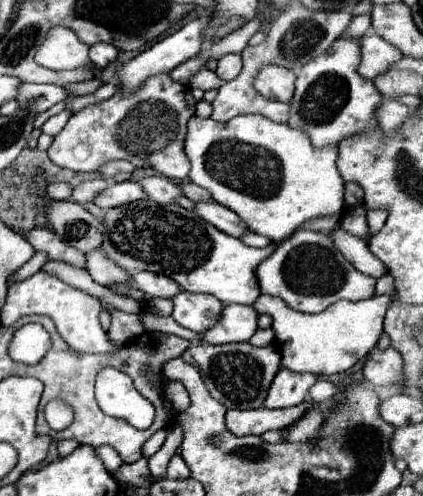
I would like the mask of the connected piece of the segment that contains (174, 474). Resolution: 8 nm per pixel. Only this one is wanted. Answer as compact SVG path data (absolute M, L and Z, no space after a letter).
M174 455L174 459L168 461L168 475L170 479L182 479L182 477L188 477L188 471L186 471L186 463L182 461L180 455Z

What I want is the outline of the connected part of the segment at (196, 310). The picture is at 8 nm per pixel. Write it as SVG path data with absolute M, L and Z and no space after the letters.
M182 291L172 301L174 301L174 313L172 313L174 321L196 333L202 333L208 327L212 327L222 313L222 303L216 297L204 293Z

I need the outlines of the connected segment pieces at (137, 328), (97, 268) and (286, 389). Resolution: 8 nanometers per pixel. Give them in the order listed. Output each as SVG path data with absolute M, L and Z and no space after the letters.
M112 309L110 313L112 313L112 327L108 335L110 339L114 339L114 343L128 343L146 331L140 315L130 315L130 313L112 311Z
M94 249L88 257L88 273L98 285L106 287L120 287L120 285L130 285L130 277L126 271L120 271L108 259L102 255L102 249Z
M280 367L280 371L276 373L276 377L270 385L264 407L282 409L282 407L300 405L306 399L308 389L314 383L316 383L316 375L312 375L312 373L294 373L286 367Z

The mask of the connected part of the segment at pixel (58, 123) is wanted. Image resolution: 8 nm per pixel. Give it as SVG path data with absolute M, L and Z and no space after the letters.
M64 109L62 113L58 113L58 115L54 115L54 117L50 117L44 125L42 125L42 133L48 133L48 135L58 135L62 129L64 129L64 125L66 125L66 121L70 119L70 111L68 109Z

